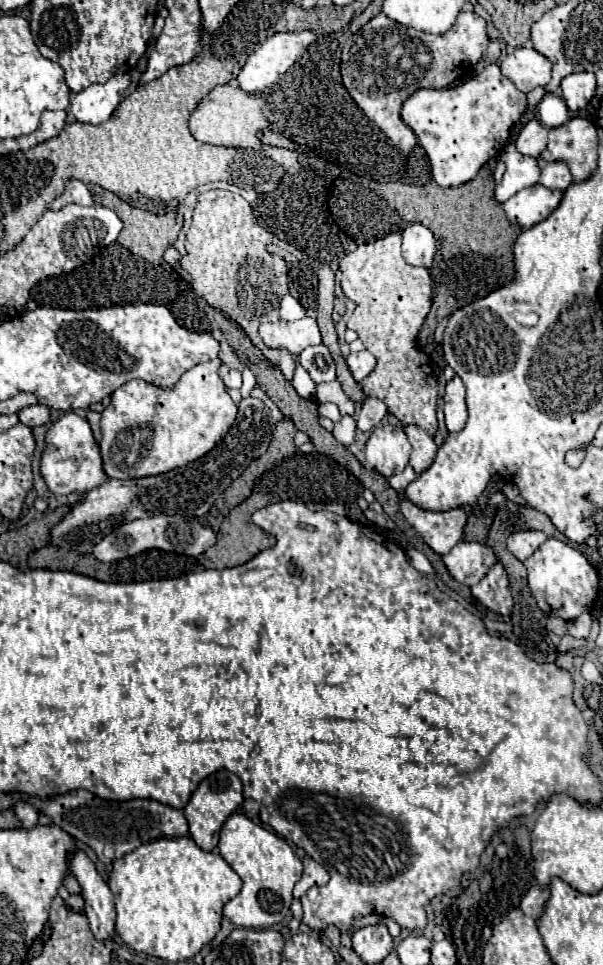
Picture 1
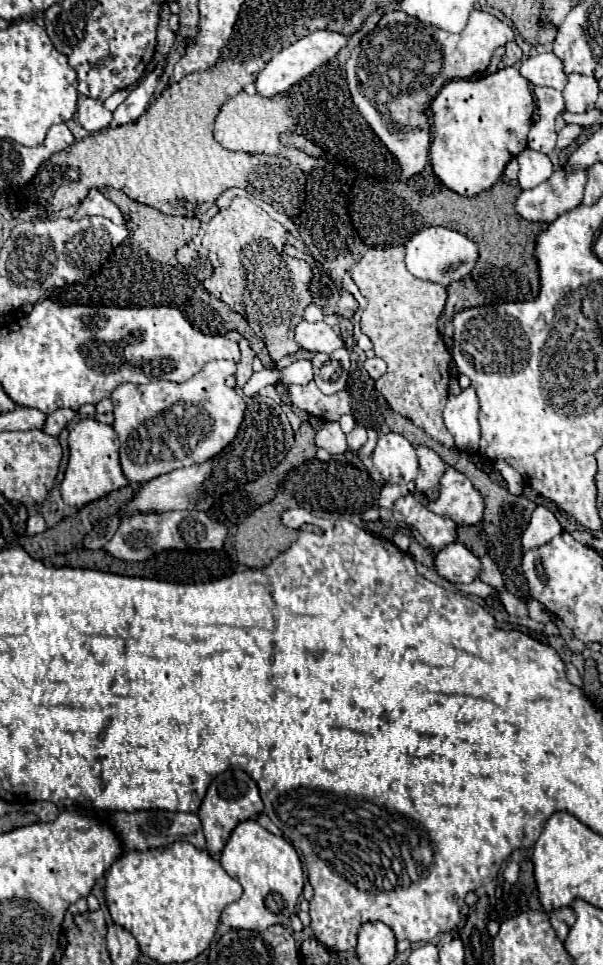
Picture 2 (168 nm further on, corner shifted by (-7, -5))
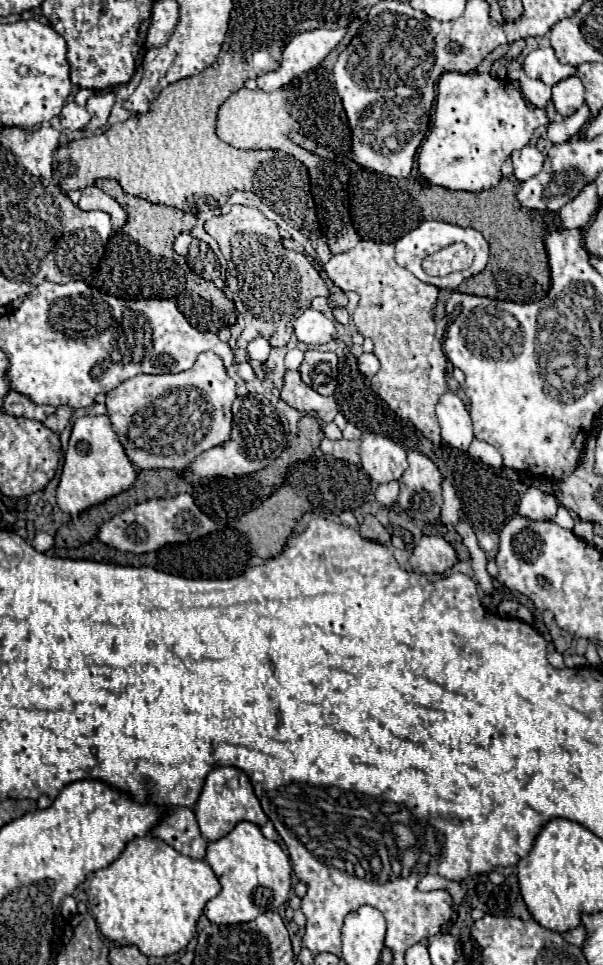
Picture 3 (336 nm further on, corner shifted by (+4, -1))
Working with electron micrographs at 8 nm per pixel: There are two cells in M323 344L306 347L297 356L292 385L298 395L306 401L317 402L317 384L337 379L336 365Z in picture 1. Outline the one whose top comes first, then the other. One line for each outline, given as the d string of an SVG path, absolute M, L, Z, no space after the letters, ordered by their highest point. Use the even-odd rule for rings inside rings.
M323 344L306 347L297 356L297 364L302 365L314 380L314 383L332 382L337 379L336 365Z
M297 364L297 367L295 367L294 376L291 382L302 399L313 403L317 402L317 384L314 383L310 374L302 365Z

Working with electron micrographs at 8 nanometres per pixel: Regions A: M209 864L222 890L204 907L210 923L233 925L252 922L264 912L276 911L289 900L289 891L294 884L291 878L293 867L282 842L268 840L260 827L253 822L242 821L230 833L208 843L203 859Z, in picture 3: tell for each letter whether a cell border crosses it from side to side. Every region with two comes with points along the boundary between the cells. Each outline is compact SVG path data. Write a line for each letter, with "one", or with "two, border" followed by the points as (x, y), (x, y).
A: one

